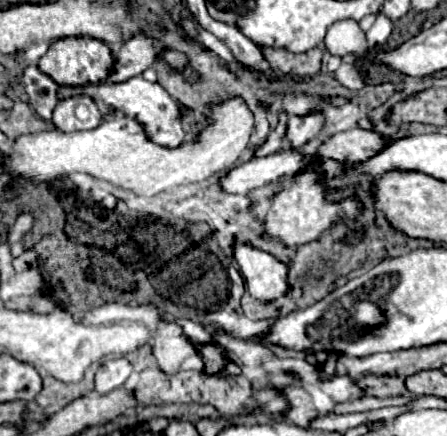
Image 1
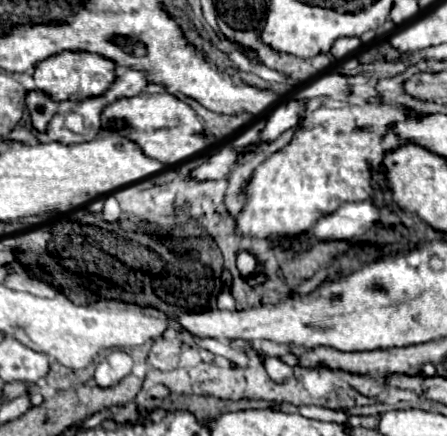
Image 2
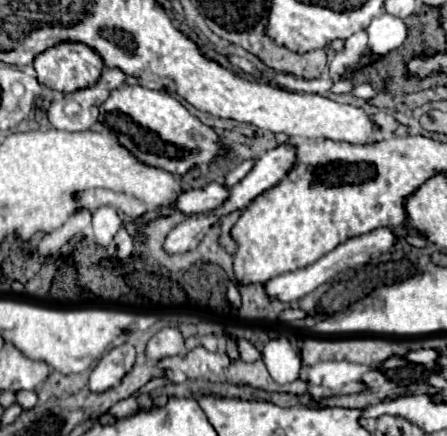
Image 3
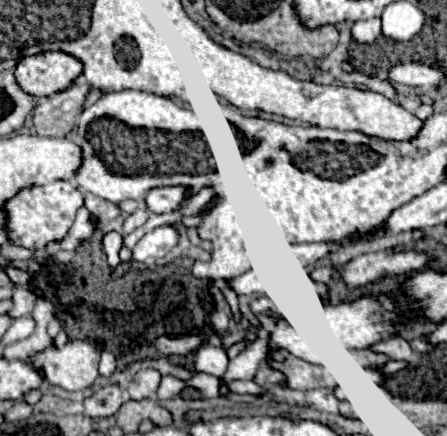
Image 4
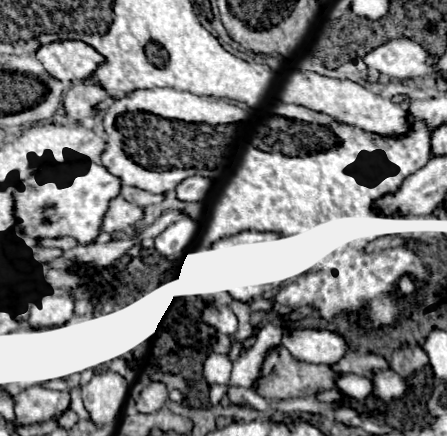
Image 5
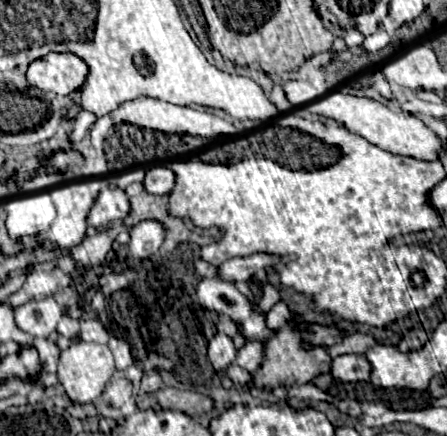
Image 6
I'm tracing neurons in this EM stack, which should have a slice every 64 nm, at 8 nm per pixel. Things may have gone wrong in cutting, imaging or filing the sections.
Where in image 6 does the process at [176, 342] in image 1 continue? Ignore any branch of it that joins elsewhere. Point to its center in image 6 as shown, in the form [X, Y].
[151, 383]

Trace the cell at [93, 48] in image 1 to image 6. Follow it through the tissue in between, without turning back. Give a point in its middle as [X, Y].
[59, 73]

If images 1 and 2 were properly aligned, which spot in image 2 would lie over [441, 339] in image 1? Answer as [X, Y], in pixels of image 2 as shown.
[435, 338]

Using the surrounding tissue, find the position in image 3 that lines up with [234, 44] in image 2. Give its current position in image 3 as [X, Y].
[223, 40]

